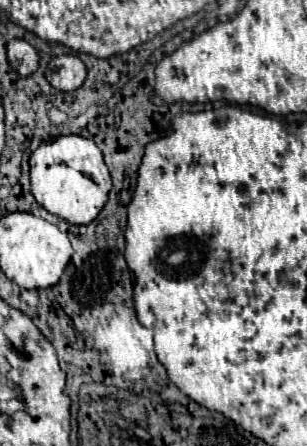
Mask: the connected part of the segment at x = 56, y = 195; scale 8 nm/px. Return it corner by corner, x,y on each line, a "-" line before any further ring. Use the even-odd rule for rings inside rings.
65,135
57,137
55,141
41,143
33,151
29,165
31,193
37,203
71,225
91,223
107,203
107,195
113,187
101,149
91,139
81,135

